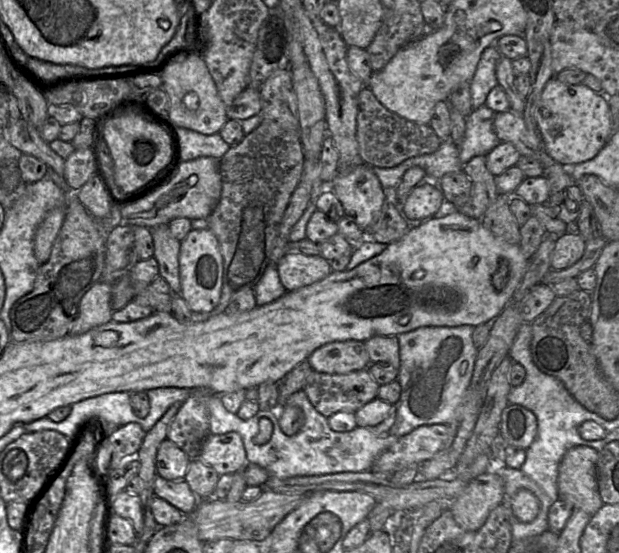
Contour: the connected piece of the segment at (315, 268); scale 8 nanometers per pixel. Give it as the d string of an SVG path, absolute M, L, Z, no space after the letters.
M286 253L277 263L280 281L286 291L294 291L316 283L331 272L330 262L320 255Z

